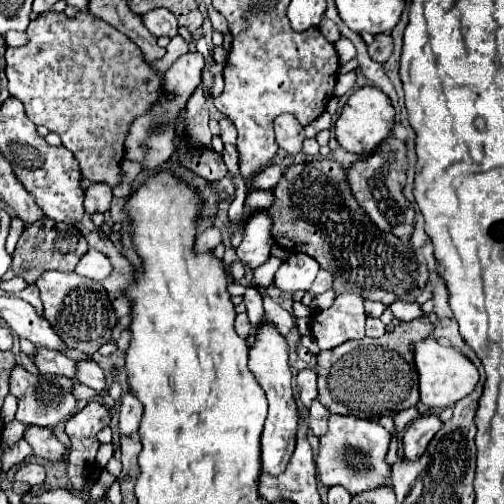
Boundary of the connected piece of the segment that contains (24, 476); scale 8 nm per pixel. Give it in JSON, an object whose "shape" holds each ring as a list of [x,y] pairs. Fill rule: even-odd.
{"shape":[[[22,463],[14,475],[14,481],[24,481],[28,485],[42,485],[44,483],[44,467],[38,463]]]}

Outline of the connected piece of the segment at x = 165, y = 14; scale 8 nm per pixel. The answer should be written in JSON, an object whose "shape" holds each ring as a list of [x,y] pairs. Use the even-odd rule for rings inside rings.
{"shape":[[[164,7],[148,11],[148,13],[142,17],[142,21],[144,21],[146,29],[148,29],[152,35],[156,35],[156,37],[160,37],[160,35],[174,37],[174,35],[178,33],[178,21],[176,21],[176,17],[174,17],[168,9],[164,9]]]}

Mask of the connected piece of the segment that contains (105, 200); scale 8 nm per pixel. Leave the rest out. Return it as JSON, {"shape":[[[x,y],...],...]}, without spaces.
{"shape":[[[92,183],[86,191],[84,191],[84,209],[86,213],[106,213],[112,201],[112,187],[108,183]]]}

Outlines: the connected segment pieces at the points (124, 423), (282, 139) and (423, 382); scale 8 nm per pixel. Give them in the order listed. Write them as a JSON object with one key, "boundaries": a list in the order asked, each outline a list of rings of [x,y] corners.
{"boundaries":[[[[126,393],[120,403],[120,419],[118,419],[120,435],[130,437],[134,431],[138,431],[140,419],[142,419],[142,405],[132,393]]],[[[282,113],[274,119],[274,131],[276,131],[276,141],[278,145],[288,151],[290,155],[302,153],[302,143],[304,143],[304,127],[294,119],[294,115]]],[[[428,337],[426,341],[418,341],[414,347],[414,357],[418,369],[420,401],[430,409],[454,407],[454,403],[470,395],[478,383],[478,369],[474,367],[474,363],[454,347],[440,345],[434,337]]]]}

